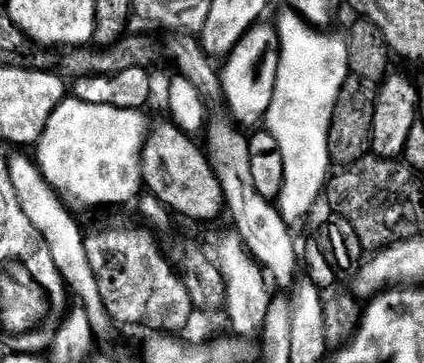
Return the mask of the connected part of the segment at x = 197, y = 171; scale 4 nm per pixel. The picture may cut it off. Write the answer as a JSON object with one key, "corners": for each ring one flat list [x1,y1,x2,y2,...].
{"corners":[[146,104,140,109,143,117,142,130,140,131,139,155,142,160,142,175,145,188,150,188,159,197,161,204,171,214,179,213,182,217,191,217,194,221,210,221,224,213,224,198,222,195,222,184,218,182,214,174,214,166,204,155,200,155,195,149,188,135,180,124,176,123,174,115,165,108,153,109,153,104]]}

